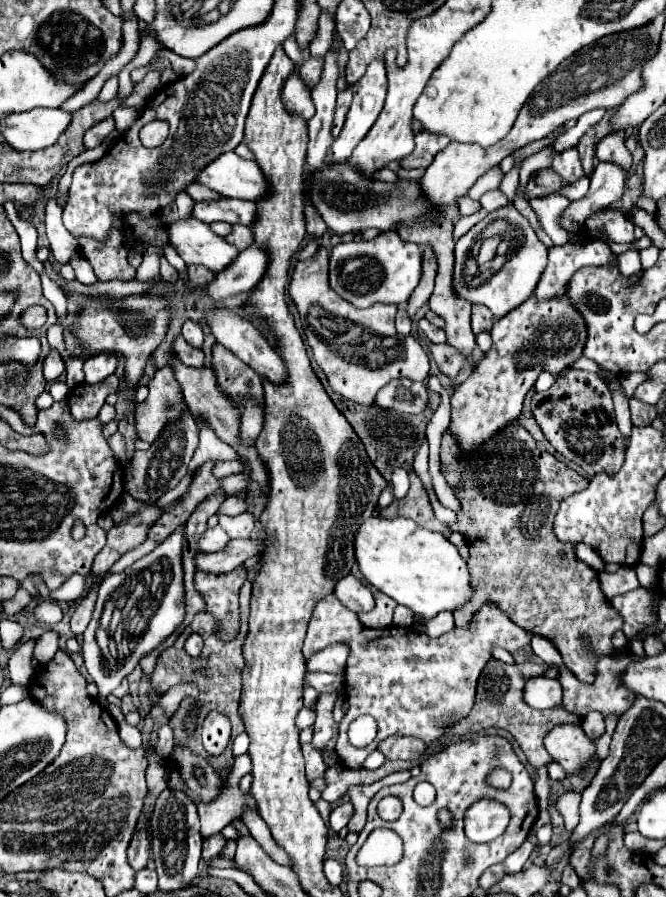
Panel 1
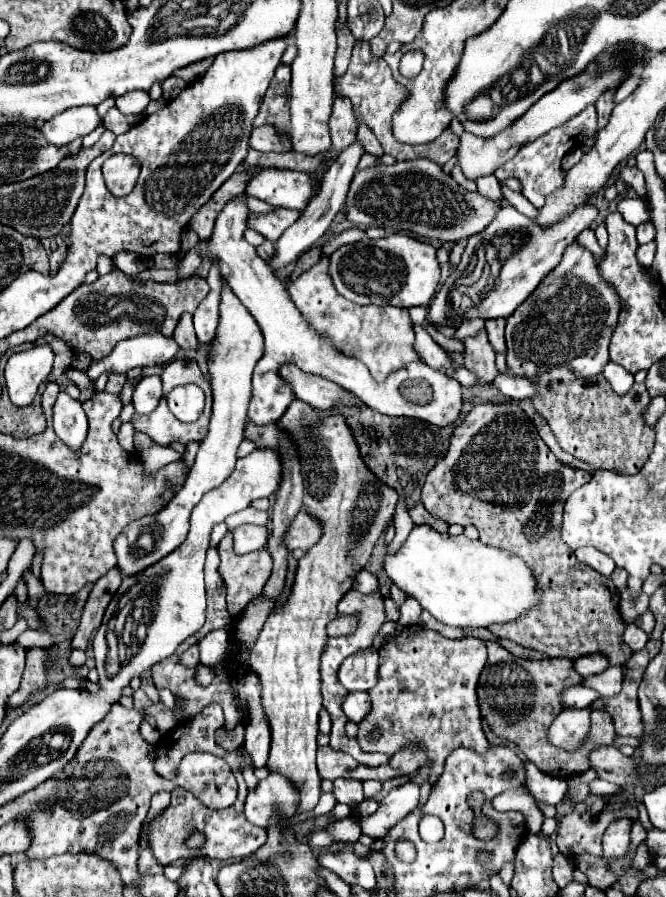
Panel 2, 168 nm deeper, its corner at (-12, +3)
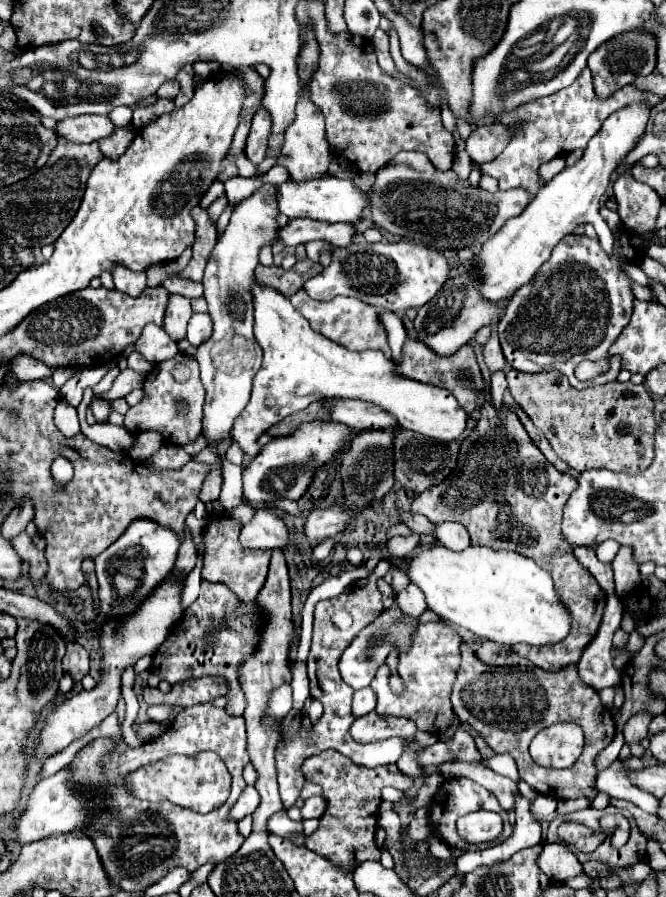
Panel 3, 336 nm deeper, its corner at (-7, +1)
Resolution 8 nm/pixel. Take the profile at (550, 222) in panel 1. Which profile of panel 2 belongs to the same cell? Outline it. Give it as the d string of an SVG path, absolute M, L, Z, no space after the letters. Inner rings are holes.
M587 106L581 114L569 118L565 124L553 128L551 132L543 134L541 138L537 138L531 144L525 144L513 160L505 162L503 166L499 166L493 174L499 182L507 180L507 178L517 178L521 182L521 194L535 206L541 208L545 204L545 196L549 196L549 192L555 192L557 188L561 188L563 184L563 170L561 166L561 158L567 154L567 150L577 148L585 142L585 138L591 138L597 132L597 112L595 106Z

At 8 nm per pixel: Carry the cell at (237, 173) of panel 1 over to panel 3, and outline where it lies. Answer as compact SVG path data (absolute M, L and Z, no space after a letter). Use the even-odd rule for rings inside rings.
M324 176L308 182L284 182L276 190L276 202L280 214L288 218L314 218L324 222L356 222L362 218L362 210L368 204L364 192L354 188L352 180L340 180L334 176Z

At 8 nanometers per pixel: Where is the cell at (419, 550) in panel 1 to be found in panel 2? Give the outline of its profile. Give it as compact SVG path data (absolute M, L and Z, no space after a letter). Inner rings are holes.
M415 526L407 542L395 556L385 556L387 576L409 596L421 604L423 610L429 610L439 622L457 628L489 628L491 624L507 624L541 602L539 586L533 578L531 568L513 552L499 550L483 544L481 540L467 540L461 536L439 534L429 526Z

